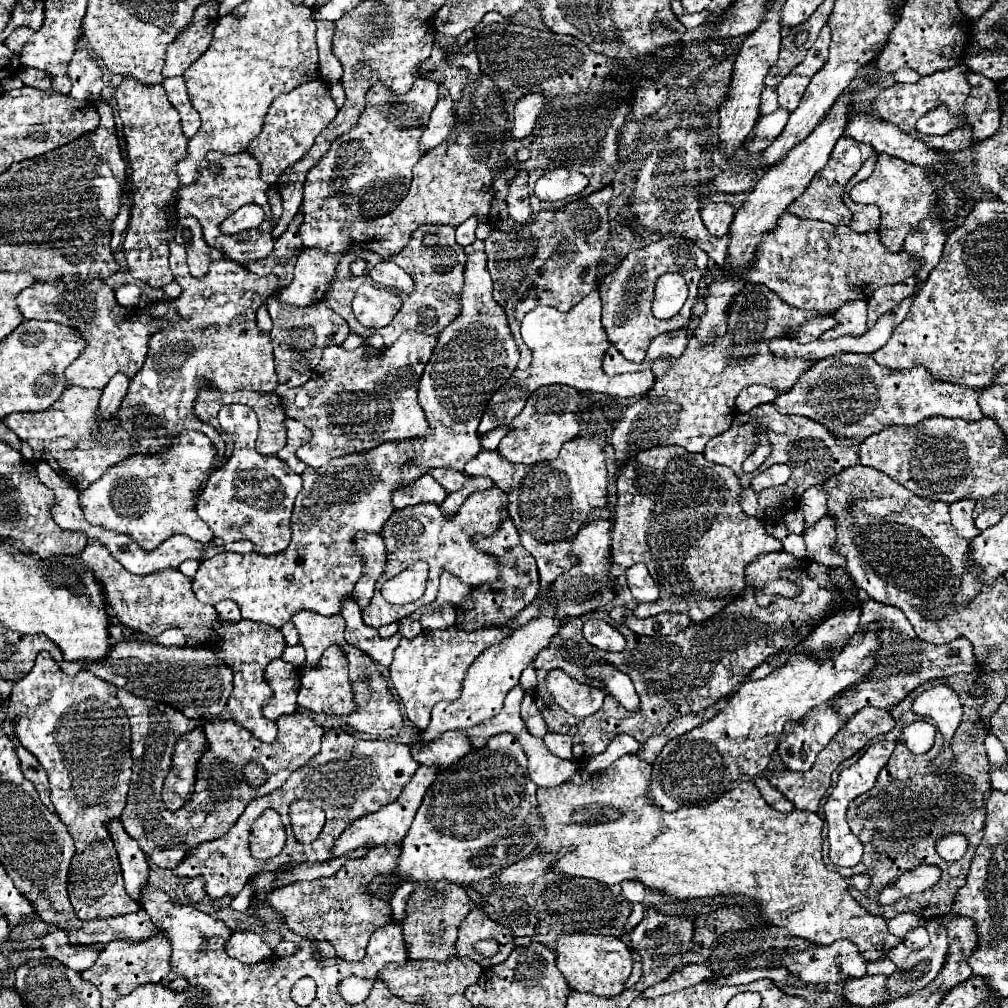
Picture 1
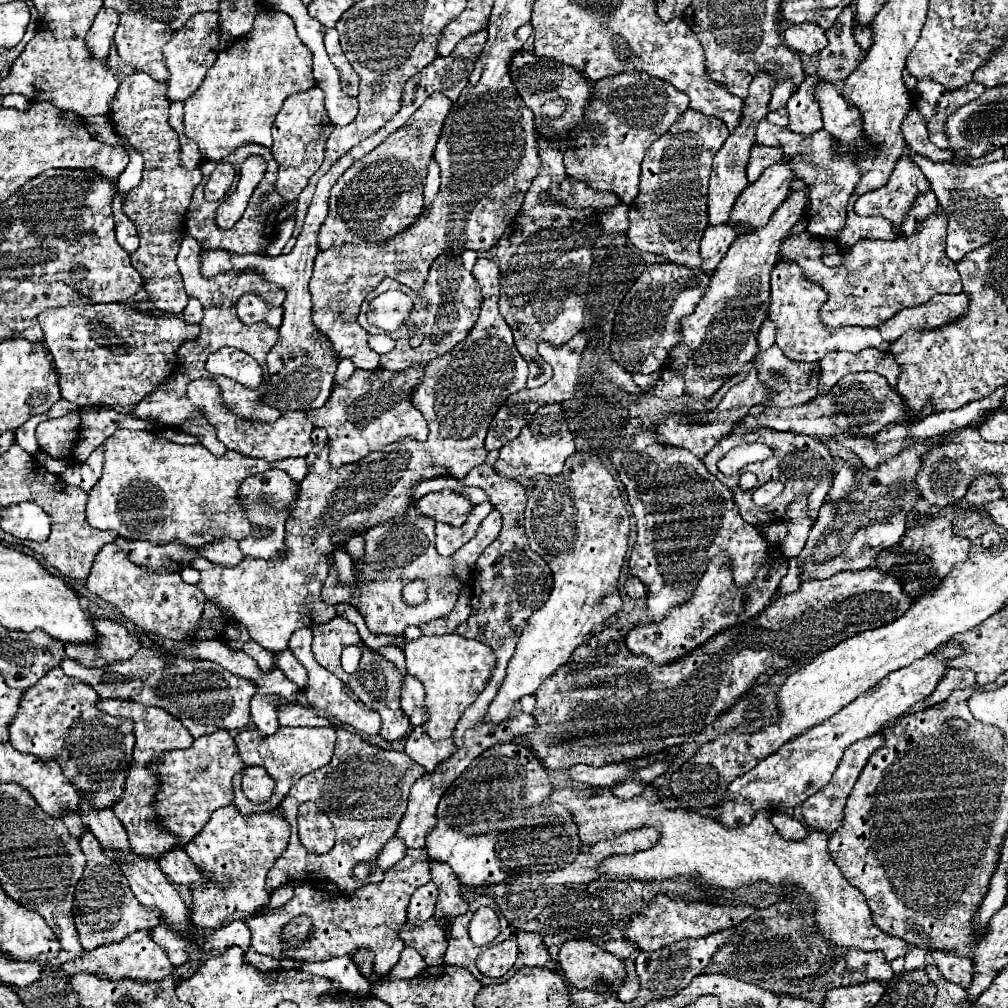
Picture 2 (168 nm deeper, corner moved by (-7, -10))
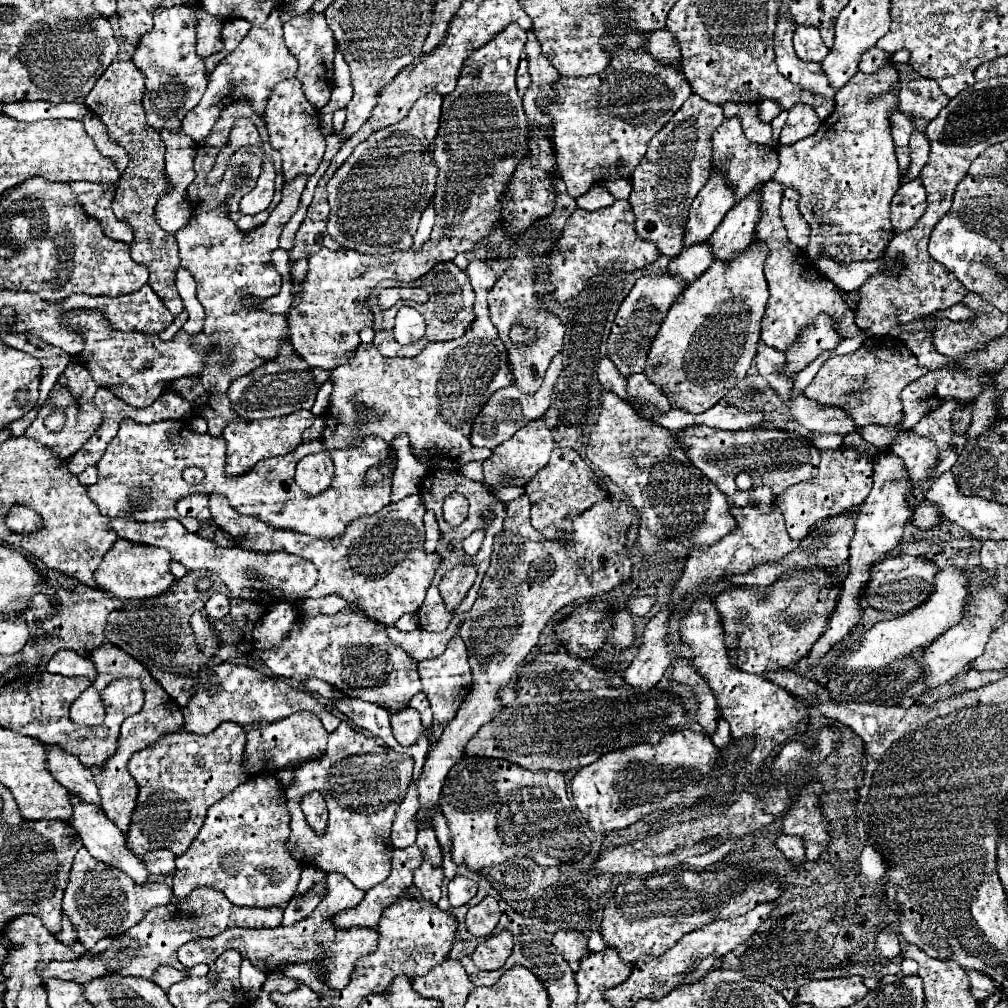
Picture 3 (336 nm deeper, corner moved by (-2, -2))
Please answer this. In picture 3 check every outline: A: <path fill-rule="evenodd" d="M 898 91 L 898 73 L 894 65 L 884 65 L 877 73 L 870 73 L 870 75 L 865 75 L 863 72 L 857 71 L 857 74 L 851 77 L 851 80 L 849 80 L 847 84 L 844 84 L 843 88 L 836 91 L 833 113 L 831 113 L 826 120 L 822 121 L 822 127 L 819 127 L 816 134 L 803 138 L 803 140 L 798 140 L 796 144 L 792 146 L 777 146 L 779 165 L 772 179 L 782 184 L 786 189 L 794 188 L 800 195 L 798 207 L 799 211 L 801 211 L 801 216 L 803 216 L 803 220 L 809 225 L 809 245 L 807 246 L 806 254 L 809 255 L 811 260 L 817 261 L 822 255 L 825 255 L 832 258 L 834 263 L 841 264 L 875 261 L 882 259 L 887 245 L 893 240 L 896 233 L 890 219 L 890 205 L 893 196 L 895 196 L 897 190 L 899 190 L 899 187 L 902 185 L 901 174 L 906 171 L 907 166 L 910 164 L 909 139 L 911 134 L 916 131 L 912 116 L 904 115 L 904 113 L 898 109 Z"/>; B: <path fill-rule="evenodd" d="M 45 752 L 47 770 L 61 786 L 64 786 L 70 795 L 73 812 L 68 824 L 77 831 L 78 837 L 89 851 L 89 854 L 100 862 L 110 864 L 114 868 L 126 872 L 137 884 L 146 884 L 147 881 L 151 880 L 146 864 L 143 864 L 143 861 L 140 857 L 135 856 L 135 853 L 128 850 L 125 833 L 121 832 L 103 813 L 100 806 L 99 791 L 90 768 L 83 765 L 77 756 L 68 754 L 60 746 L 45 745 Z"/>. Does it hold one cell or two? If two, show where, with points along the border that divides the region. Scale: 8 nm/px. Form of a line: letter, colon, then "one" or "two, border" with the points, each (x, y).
A: two, border (897, 109), (894, 109), (889, 114), (889, 124), (895, 157), (901, 173)
B: two, border (69, 794), (71, 792), (83, 802), (99, 805)

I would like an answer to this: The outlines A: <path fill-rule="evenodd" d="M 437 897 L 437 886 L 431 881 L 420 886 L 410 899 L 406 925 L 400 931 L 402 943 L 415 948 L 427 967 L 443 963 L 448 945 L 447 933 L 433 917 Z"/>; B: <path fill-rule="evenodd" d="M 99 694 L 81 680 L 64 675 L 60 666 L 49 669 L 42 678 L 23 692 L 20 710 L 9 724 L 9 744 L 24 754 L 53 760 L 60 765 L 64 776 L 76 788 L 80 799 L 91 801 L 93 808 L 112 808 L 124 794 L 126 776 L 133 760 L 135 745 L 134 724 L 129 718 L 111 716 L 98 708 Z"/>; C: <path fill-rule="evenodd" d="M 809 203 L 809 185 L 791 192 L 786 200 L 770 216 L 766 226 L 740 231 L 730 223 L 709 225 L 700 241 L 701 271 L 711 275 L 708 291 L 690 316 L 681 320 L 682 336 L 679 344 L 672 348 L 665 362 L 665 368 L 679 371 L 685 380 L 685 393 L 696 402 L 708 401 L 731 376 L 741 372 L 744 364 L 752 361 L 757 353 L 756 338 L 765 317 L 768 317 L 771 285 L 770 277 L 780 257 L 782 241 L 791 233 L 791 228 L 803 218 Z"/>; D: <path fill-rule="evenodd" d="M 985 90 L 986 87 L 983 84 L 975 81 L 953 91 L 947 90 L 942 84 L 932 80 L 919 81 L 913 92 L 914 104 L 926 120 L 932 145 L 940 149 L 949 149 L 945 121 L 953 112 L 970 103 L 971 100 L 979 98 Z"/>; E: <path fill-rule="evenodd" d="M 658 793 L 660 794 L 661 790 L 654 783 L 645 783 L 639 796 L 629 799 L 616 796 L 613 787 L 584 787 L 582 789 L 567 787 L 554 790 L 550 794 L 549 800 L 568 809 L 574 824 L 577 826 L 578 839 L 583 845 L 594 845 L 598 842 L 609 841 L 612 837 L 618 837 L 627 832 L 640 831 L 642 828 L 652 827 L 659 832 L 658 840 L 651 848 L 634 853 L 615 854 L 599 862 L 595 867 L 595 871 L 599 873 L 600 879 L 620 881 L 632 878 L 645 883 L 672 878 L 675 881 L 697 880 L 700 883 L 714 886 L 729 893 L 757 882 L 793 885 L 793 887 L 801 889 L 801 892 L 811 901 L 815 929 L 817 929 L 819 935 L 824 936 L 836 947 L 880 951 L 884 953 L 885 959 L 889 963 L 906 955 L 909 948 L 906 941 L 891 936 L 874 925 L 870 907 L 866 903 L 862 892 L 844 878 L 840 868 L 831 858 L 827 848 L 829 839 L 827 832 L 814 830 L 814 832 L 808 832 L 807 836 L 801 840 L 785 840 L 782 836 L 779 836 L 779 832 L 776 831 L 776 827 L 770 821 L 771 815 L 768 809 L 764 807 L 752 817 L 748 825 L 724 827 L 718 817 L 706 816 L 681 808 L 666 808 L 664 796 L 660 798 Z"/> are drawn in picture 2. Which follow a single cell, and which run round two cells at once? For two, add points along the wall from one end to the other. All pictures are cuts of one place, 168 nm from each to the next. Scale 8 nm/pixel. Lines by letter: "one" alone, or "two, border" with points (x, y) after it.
A: two, border (432, 917), (418, 926), (406, 923)
B: one
C: two, border (740, 231), (731, 241), (715, 268), (709, 273)
D: one
E: one

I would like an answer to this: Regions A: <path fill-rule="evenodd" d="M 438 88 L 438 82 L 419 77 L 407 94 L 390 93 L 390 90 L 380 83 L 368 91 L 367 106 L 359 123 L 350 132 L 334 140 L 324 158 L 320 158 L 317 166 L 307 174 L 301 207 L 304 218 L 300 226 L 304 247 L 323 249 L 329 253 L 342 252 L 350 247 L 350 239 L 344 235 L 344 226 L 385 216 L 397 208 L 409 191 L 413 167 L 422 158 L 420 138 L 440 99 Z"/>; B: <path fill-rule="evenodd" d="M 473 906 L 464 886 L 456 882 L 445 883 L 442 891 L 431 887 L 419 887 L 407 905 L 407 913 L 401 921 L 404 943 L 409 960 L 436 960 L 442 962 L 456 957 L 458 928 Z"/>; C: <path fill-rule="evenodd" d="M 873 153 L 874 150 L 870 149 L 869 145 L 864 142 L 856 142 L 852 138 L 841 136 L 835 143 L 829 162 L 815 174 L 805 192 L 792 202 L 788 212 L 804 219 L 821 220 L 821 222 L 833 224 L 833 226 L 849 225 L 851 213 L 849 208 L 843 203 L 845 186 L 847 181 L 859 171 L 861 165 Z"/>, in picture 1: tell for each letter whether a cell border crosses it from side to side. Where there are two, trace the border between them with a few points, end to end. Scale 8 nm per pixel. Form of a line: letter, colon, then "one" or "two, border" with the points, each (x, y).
A: one
B: one
C: one

